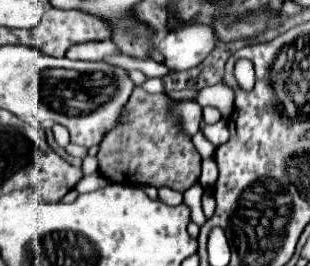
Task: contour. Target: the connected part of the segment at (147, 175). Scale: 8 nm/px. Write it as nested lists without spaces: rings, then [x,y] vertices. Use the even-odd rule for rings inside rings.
[[[139,86],[133,90],[123,112],[123,124],[113,128],[99,144],[99,170],[105,178],[129,186],[169,186],[179,192],[199,180],[201,156],[191,136],[181,130],[181,122],[171,114],[171,106],[173,100],[167,94],[149,94]]]

